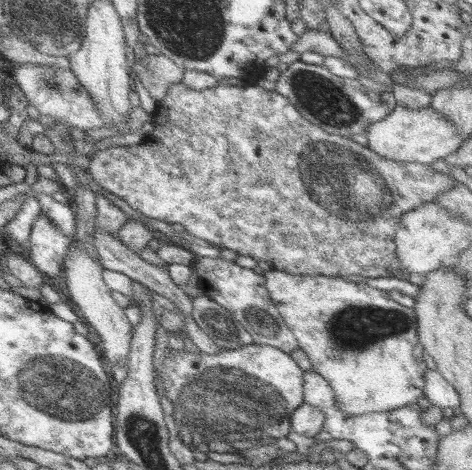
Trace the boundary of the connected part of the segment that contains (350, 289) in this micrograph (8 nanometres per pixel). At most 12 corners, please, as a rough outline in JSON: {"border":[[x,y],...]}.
{"border":[[261,272],[345,416],[422,396],[413,310],[340,277]]}

